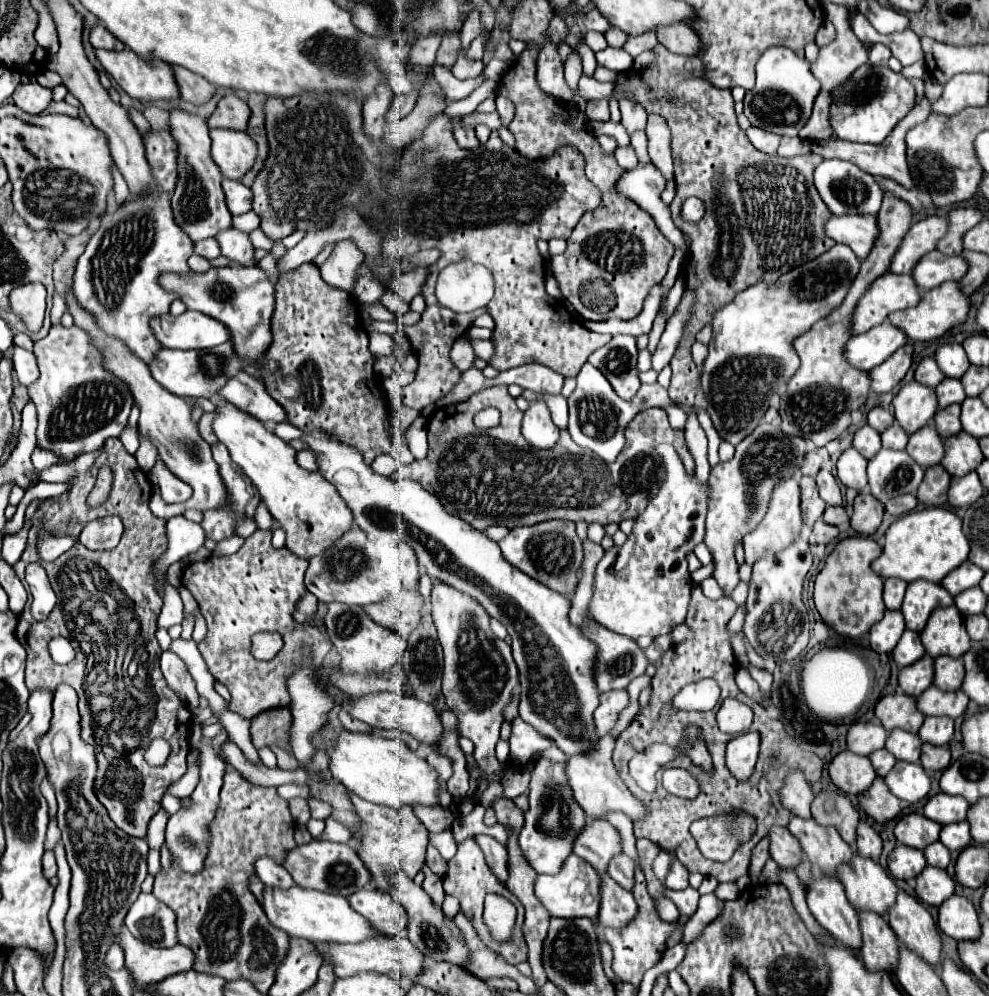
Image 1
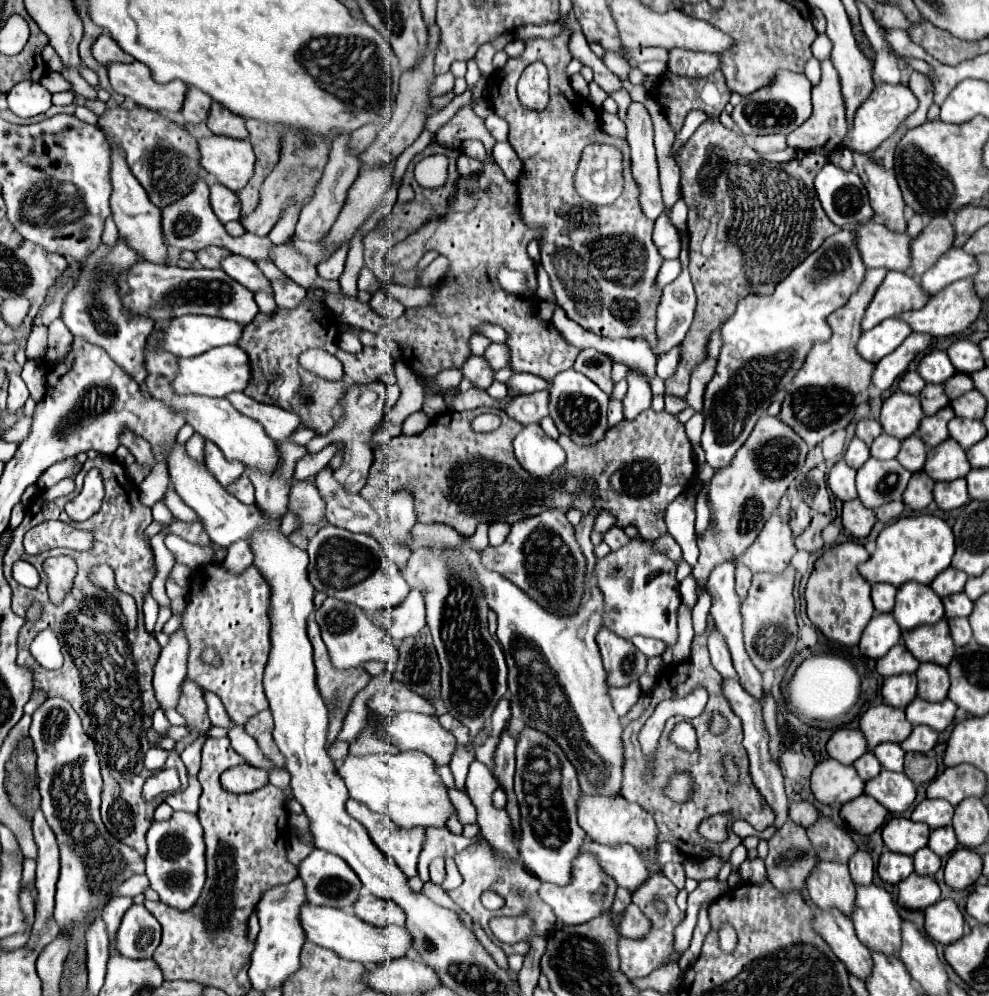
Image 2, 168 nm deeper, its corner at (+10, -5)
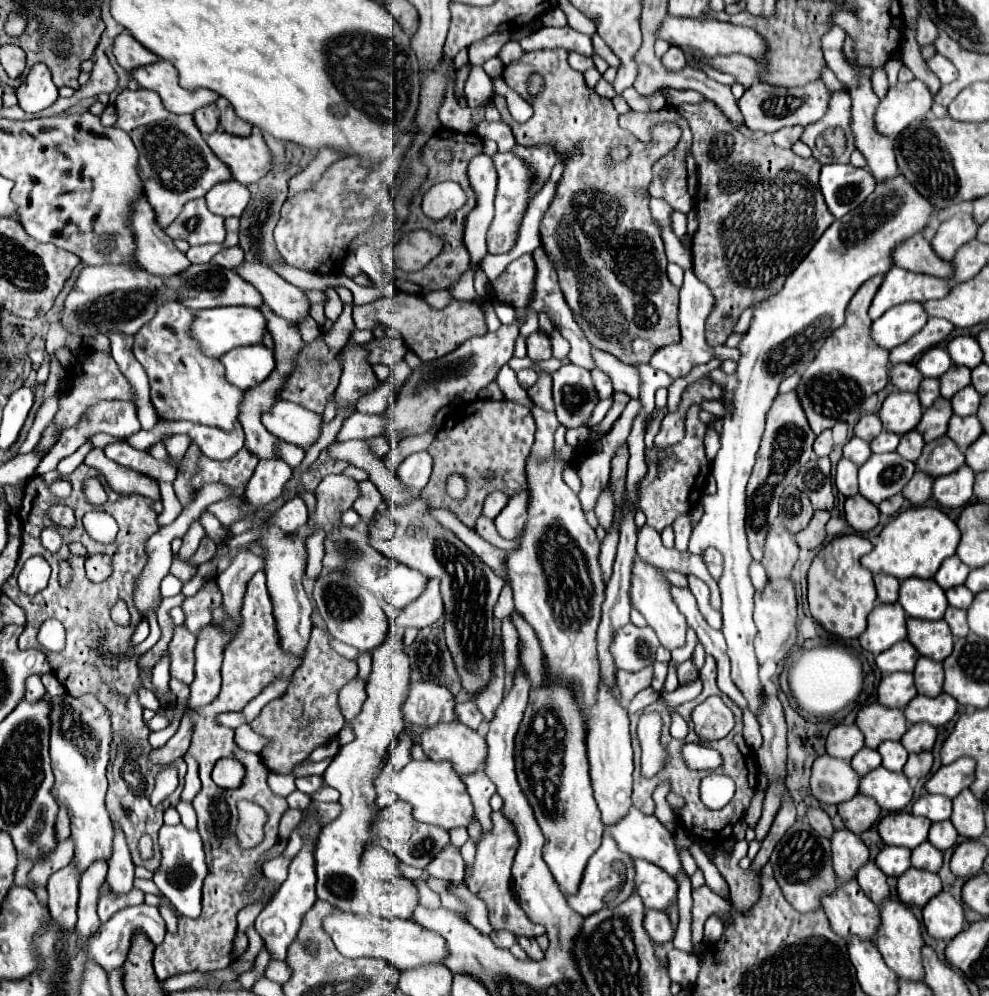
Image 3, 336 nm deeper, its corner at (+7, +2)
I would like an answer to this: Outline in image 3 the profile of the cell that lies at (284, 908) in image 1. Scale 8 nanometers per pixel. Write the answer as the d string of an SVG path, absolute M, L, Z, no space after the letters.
M337 911L323 921L323 929L331 935L337 951L345 957L377 957L397 969L417 969L427 963L441 963L447 955L447 943L443 937L423 929L411 919L383 919L373 915L353 915Z

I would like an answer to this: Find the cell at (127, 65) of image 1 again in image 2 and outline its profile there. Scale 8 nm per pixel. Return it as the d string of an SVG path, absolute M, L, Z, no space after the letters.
M142 62L132 64L108 64L108 78L114 92L132 98L138 106L160 112L180 112L186 84L182 80L172 80L168 84L158 84L152 80L150 70Z

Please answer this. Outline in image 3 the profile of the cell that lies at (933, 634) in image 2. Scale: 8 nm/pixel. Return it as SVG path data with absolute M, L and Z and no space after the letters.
M909 617L907 619L909 629L909 641L915 645L917 653L923 657L929 657L933 661L943 661L953 649L953 635L949 631L949 625L941 621L919 621Z

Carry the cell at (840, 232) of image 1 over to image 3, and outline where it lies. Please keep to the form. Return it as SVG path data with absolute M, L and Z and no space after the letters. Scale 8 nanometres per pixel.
M915 235L903 241L893 251L893 263L907 271L917 271L933 277L951 277L949 261L939 259L939 255L931 249L931 243L923 239L923 235Z

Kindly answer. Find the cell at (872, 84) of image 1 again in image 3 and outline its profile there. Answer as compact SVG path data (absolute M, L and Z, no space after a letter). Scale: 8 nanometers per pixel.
M919 79L889 87L887 97L879 103L875 123L877 131L897 137L913 121L923 119L933 105L933 95Z

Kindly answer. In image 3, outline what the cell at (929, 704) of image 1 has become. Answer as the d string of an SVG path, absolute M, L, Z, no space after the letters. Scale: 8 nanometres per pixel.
M941 693L937 697L925 697L925 695L917 695L915 701L911 701L911 705L905 707L905 719L913 725L913 723L929 723L933 727L945 725L953 719L957 709L957 701L947 695Z

